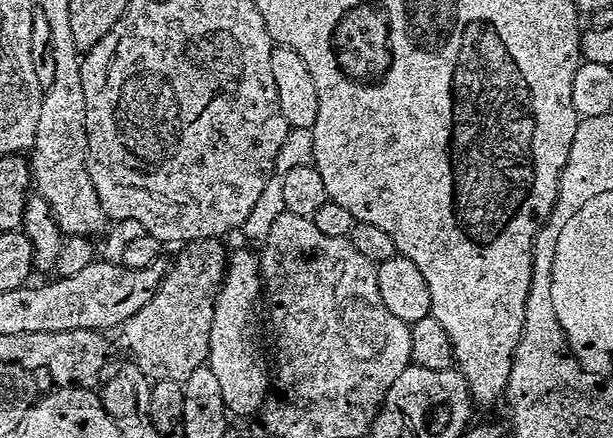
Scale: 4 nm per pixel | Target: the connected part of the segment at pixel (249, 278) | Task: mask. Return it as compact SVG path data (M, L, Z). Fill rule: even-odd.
M239 249L228 258L227 274L223 287L219 291L219 299L215 304L213 327L209 333L209 368L213 375L217 375L217 383L221 386L221 393L227 404L228 414L247 417L250 413L258 414L263 408L263 402L268 400L269 390L273 385L273 373L269 368L269 357L263 354L263 345L255 334L255 304L260 304L261 294L264 292L261 276L261 261L247 249Z

